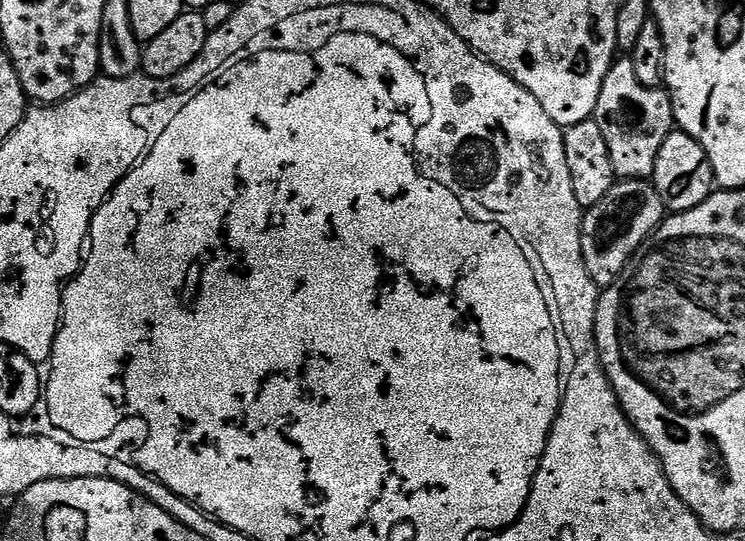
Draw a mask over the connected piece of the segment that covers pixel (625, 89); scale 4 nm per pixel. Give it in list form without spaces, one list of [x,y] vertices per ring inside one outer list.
[[[620,58],[602,82],[602,94],[598,94],[595,119],[602,138],[606,138],[606,150],[610,150],[610,162],[617,177],[622,180],[646,180],[654,174],[654,162],[658,162],[658,150],[662,142],[674,131],[676,115],[672,109],[672,97],[664,88],[642,86],[638,74],[634,74],[634,62]]]

